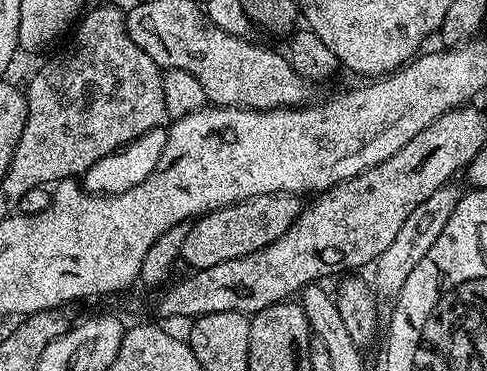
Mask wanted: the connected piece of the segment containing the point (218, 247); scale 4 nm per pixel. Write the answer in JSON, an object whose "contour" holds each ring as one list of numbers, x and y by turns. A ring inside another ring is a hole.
{"contour":[[271,193,270,195,258,195,236,205,228,205,225,209,216,209,212,213,206,213,203,217,195,218,190,224,190,235,186,235,186,243,182,243,180,255,183,264,192,266,193,270,214,267,214,263,226,263,226,259,238,259,274,243,295,223,300,215,302,201,299,196,287,193]]}

